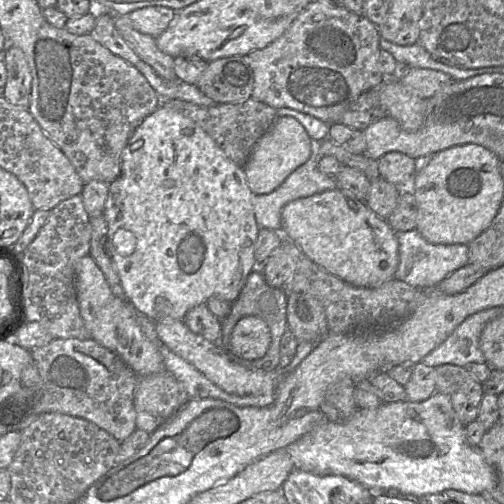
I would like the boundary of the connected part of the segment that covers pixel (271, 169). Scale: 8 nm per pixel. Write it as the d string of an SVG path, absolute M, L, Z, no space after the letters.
M278 116L274 124L258 139L243 166L247 183L254 194L269 193L277 188L311 155L311 141L303 125L292 116Z

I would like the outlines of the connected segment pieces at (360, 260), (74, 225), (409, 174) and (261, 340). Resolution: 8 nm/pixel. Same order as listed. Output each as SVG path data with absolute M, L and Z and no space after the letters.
M339 188L299 198L281 211L282 230L317 265L359 288L376 288L394 279L399 263L396 231L364 202Z
M76 194L67 198L66 200L60 202L57 206L55 206L51 210L50 215L45 224L41 227L36 237L33 239L33 241L29 244L29 246L24 250L24 252L19 257L19 281L18 281L18 294L20 302L19 322L22 323L38 322L49 331L49 333L53 336L54 339L76 338L80 340L86 340L91 338L90 333L86 329L80 314L79 304L75 289L75 265L80 258L89 254L90 240L91 240L90 217L84 208L81 194Z
M388 152L378 159L378 170L380 177L394 185L399 192L413 194L416 160L400 152Z
M245 316L234 326L229 343L229 354L245 360L262 358L271 344L267 323L257 316Z

